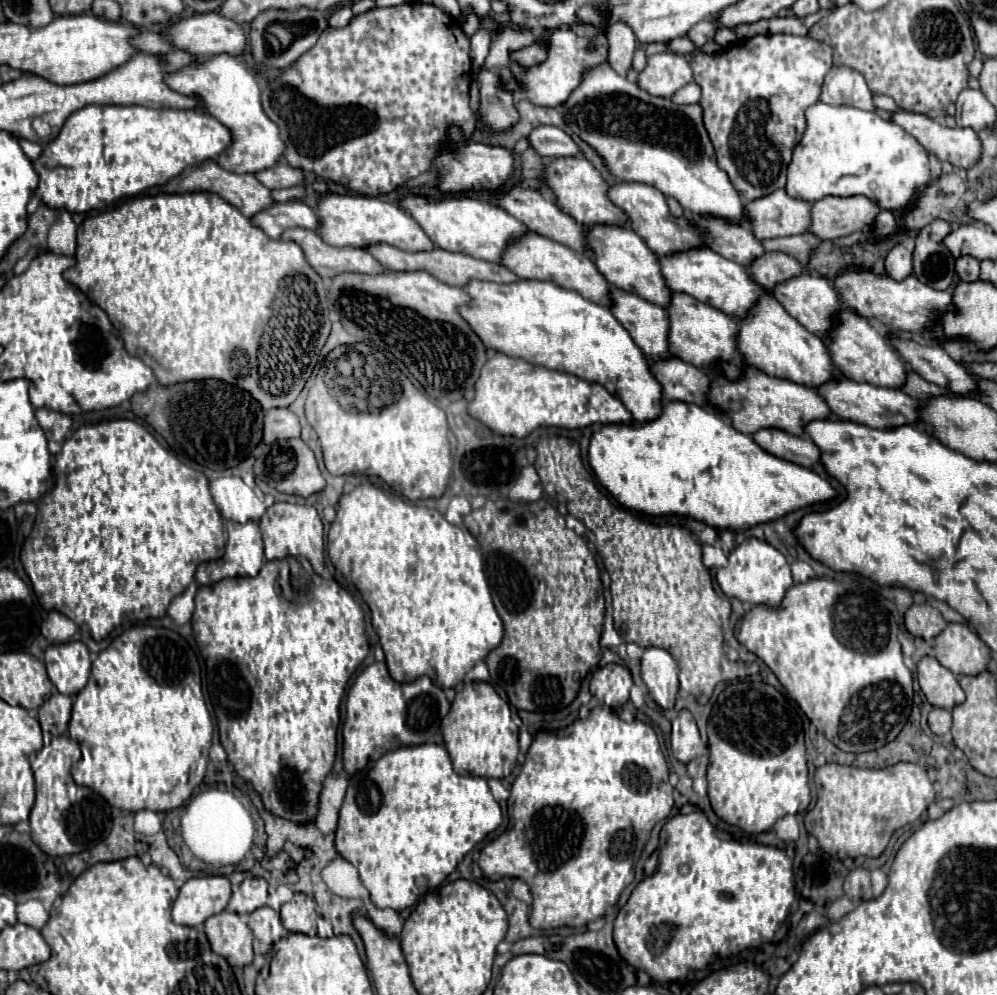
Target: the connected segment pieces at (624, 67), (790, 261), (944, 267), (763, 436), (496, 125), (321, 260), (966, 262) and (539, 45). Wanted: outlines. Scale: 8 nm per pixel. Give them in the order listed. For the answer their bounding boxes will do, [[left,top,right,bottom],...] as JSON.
[[606,24,636,76],[748,252,804,288],[914,220,954,290],[754,428,820,468],[480,70,518,132],[282,228,386,280],[956,256,980,282],[510,42,548,68]]

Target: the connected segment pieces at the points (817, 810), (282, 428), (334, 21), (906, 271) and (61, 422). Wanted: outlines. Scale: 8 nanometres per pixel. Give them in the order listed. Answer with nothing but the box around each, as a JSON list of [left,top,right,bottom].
[[804,762,936,860],[264,408,300,442],[328,8,352,28],[884,244,912,280],[36,408,72,444]]

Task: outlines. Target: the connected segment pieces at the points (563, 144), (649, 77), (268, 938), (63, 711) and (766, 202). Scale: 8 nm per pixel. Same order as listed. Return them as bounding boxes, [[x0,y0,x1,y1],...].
[[530,126,578,158],[638,54,692,98],[248,906,284,956],[38,692,72,746],[748,188,812,240]]

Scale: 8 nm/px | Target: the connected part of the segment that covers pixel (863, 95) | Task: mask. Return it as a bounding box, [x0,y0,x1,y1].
[820,68,876,112]

